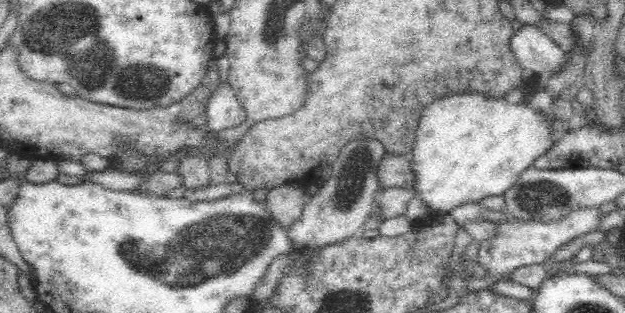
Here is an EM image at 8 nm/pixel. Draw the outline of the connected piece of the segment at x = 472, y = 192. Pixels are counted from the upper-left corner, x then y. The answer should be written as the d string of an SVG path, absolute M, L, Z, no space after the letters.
M481 90L464 91L463 93L458 93L457 95L445 95L441 99L434 99L423 111L420 122L418 123L418 128L416 131L416 141L412 149L412 164L415 168L415 174L418 177L418 187L415 192L419 192L421 196L424 197L425 202L430 208L430 214L444 211L445 214L450 212L453 208L457 206L462 206L467 203L480 202L480 200L488 196L503 196L507 191L511 190L521 179L521 175L534 167L535 161L545 157L549 151L553 151L553 147L559 143L559 131L555 129L559 123L566 123L567 119L557 116L555 112L543 111L543 109L535 109L533 105L529 102L528 97L519 98L518 100L509 100L506 94L495 96L489 94L489 92Z

